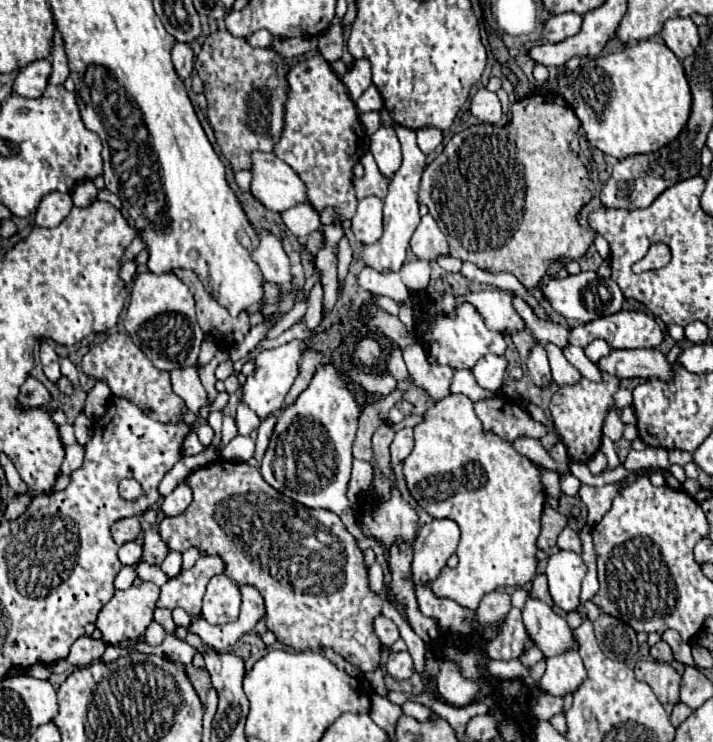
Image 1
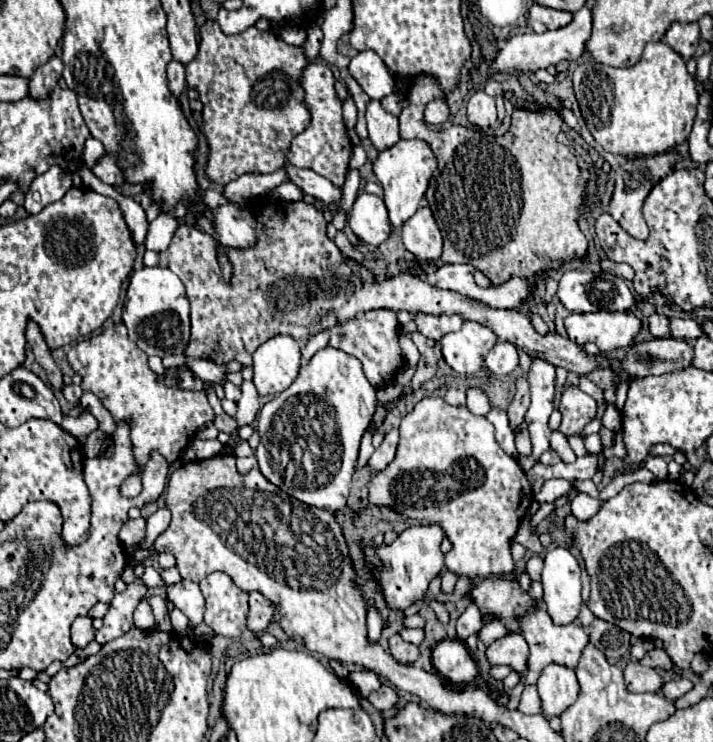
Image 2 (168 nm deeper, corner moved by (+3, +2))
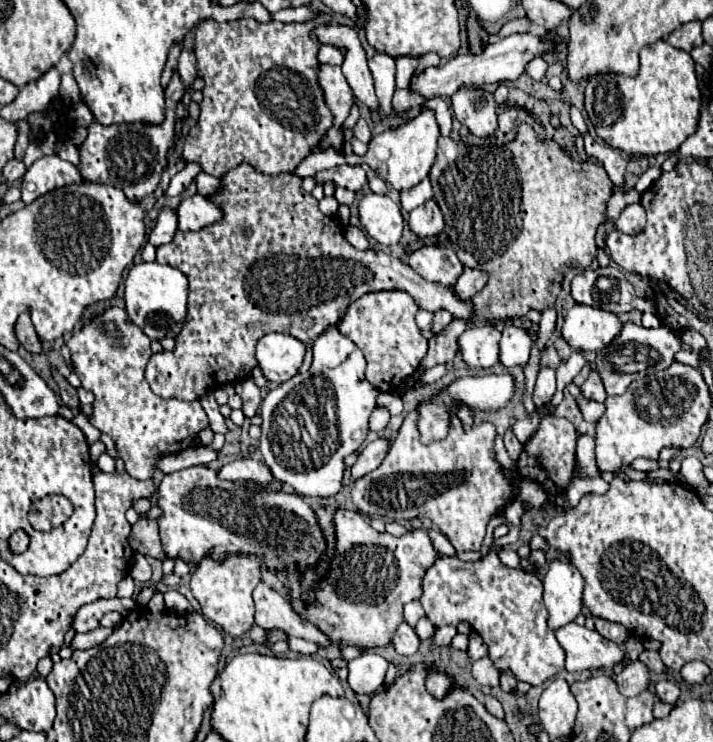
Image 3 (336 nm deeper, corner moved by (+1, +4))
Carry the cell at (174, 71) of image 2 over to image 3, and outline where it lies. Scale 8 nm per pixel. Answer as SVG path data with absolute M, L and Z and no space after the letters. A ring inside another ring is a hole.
M171 77L165 87L165 119L159 125L151 123L113 123L103 127L101 123L91 121L87 127L87 139L79 145L79 175L83 181L103 183L119 187L127 199L141 201L151 195L161 181L161 175L167 167L167 153L175 137L175 105L181 101L185 89L179 77Z

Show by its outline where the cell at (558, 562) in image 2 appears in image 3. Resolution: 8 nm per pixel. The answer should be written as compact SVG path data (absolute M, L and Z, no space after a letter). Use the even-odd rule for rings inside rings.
M555 559L543 575L543 601L549 613L547 623L551 631L575 621L583 607L581 593L581 573L567 559Z

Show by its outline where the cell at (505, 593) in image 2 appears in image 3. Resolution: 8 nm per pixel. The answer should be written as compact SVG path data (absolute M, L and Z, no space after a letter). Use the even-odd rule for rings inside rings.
M489 551L479 561L461 561L457 557L439 555L435 563L427 569L423 577L423 595L421 605L427 613L427 619L437 625L455 625L455 621L469 621L469 625L479 633L479 637L489 647L489 659L499 669L509 669L517 681L527 681L531 685L541 685L553 677L553 673L563 671L565 651L555 639L555 633L547 627L547 609L541 599L543 585L537 575L525 573L523 569L511 569L503 565L497 557L497 551Z

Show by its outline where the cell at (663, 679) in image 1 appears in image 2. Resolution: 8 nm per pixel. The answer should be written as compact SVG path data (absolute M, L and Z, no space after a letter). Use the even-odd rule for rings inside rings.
M631 661L623 673L627 689L633 693L659 693L663 687L661 675L653 667L645 667L639 661Z

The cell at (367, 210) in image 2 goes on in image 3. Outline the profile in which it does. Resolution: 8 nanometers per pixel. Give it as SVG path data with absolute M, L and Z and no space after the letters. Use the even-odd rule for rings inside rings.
M367 193L359 205L361 227L381 245L397 245L403 233L401 207L387 195Z

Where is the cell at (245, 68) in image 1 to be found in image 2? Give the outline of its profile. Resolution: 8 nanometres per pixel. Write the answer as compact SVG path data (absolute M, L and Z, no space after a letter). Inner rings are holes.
M207 21L201 29L199 29L199 53L197 57L187 65L187 85L189 87L195 87L201 95L201 101L203 101L203 133L209 141L209 149L211 149L211 155L209 155L209 163L207 163L207 173L213 181L225 185L233 179L237 179L239 175L243 173L273 173L277 169L281 169L281 165L285 165L285 153L289 149L289 143L295 135L299 135L307 125L309 125L309 111L305 109L305 103L303 103L303 87L301 87L301 73L307 65L307 59L303 55L303 49L301 47L293 47L293 45L287 45L285 41L277 39L273 33L269 31L259 31L257 27L249 27L247 31L239 33L239 35L233 35L233 37L227 37L223 35L223 31L219 29L217 21Z

